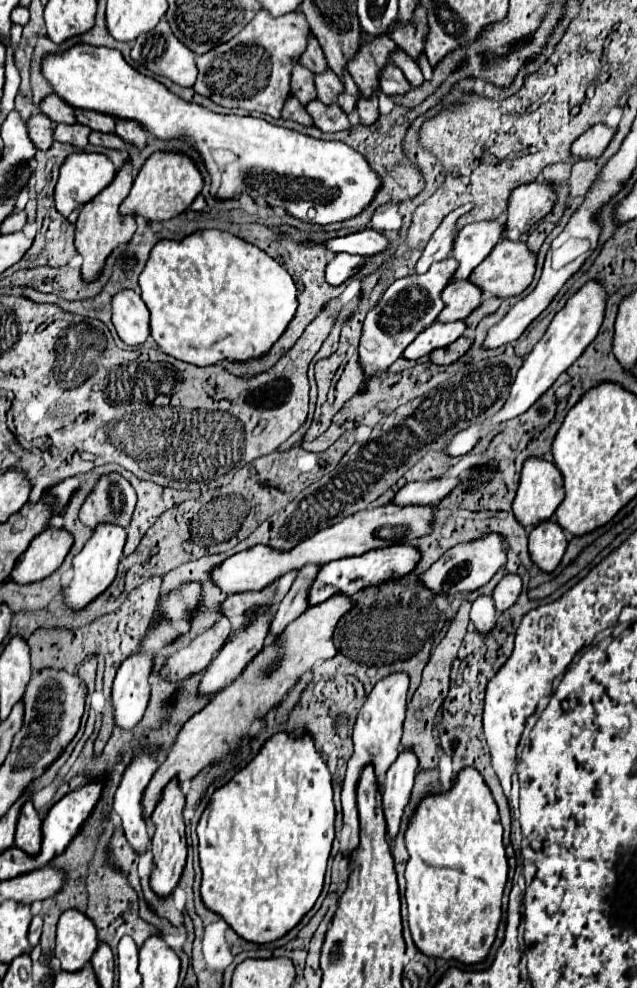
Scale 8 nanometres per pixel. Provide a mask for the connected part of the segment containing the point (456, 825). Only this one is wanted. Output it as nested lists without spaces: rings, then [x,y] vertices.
[[[472,767],[456,775],[456,783],[450,791],[422,799],[406,831],[406,847],[410,853],[406,865],[406,903],[414,945],[420,953],[434,959],[454,959],[462,965],[482,963],[488,957],[502,919],[502,893],[508,879],[508,863],[498,807],[484,779]]]

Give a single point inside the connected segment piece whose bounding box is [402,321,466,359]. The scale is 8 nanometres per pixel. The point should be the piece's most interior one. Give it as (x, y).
(438, 335)

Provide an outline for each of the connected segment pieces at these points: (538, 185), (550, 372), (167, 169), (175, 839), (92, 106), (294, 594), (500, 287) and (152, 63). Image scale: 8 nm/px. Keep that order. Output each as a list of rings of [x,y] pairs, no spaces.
[[[532,181],[520,185],[510,195],[506,209],[506,229],[518,229],[520,233],[528,231],[534,223],[552,211],[556,201],[558,193],[550,181]]]
[[[588,281],[574,297],[570,297],[568,303],[564,305],[564,309],[558,311],[556,317],[552,319],[552,323],[550,323],[546,335],[540,339],[540,343],[536,343],[532,353],[524,357],[524,363],[510,387],[510,397],[506,399],[504,407],[498,413],[494,413],[492,417],[484,419],[482,423],[474,423],[468,429],[456,433],[454,439],[446,447],[446,455],[450,455],[450,457],[466,455],[468,451],[472,451],[478,445],[484,427],[494,427],[494,425],[506,423],[506,421],[522,415],[524,411],[528,411],[552,387],[552,383],[560,377],[560,373],[564,373],[582,355],[582,351],[594,341],[594,337],[598,335],[598,329],[602,325],[602,319],[604,319],[604,307],[606,307],[606,291],[602,291],[602,285],[598,285],[596,281]]]
[[[154,153],[144,163],[142,171],[136,175],[128,197],[120,205],[120,215],[122,217],[126,217],[126,215],[144,217],[148,223],[172,219],[190,207],[190,203],[196,199],[196,195],[202,191],[202,187],[204,187],[202,175],[186,155]]]
[[[170,781],[162,793],[160,803],[156,805],[154,813],[152,813],[152,821],[154,821],[154,837],[152,837],[152,853],[154,853],[154,869],[150,875],[150,889],[158,895],[158,897],[168,897],[174,893],[174,889],[178,887],[178,881],[182,877],[184,865],[186,865],[186,835],[184,835],[184,819],[182,819],[182,809],[184,809],[184,795],[178,787],[178,781]]]
[[[76,45],[62,55],[44,57],[42,73],[54,87],[54,93],[60,95],[66,103],[70,103],[76,109],[106,113],[116,119],[132,119],[132,121],[138,121],[156,139],[162,139],[162,141],[178,139],[188,143],[194,151],[198,151],[204,167],[210,173],[210,195],[220,201],[236,199],[238,195],[246,193],[256,203],[266,203],[268,207],[282,207],[300,221],[314,223],[314,225],[328,225],[328,223],[340,223],[360,215],[374,201],[376,193],[382,187],[382,179],[378,177],[378,173],[374,173],[368,161],[358,151],[350,149],[346,143],[314,139],[298,131],[272,125],[260,117],[220,115],[196,103],[188,103],[176,97],[160,81],[132,69],[124,61],[124,57],[114,49]]]
[[[306,565],[298,569],[298,575],[288,591],[288,595],[282,599],[272,625],[270,635],[280,635],[290,621],[300,617],[306,611],[306,589],[310,589],[310,581],[314,581],[314,573],[318,573],[318,565]]]
[[[502,239],[494,251],[490,253],[490,257],[486,257],[486,261],[482,261],[482,265],[478,265],[478,269],[474,269],[474,273],[470,275],[470,281],[474,285],[478,285],[482,291],[492,293],[494,297],[514,297],[520,295],[534,277],[536,271],[536,253],[530,253],[530,247],[522,241],[510,241],[510,239]]]
[[[166,19],[134,41],[132,59],[148,71],[164,75],[182,87],[194,87],[198,75],[196,55],[174,37]]]

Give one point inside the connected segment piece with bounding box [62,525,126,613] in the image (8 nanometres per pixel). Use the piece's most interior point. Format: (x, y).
(95, 566)

